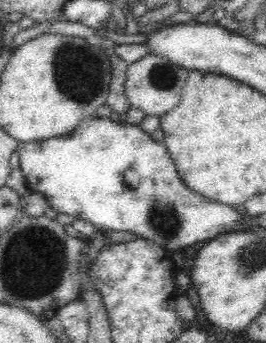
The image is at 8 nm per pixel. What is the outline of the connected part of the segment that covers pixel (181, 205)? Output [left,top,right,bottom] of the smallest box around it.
[16,118,242,253]

